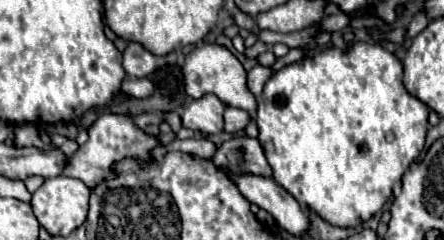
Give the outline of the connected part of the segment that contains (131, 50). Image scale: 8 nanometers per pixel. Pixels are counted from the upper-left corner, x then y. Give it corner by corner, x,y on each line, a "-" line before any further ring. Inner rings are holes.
131,42
123,52
123,68
129,76
135,76
135,78
145,78
165,66
175,66
175,60
177,60
175,52
167,56
153,56
141,44
135,44
135,42

